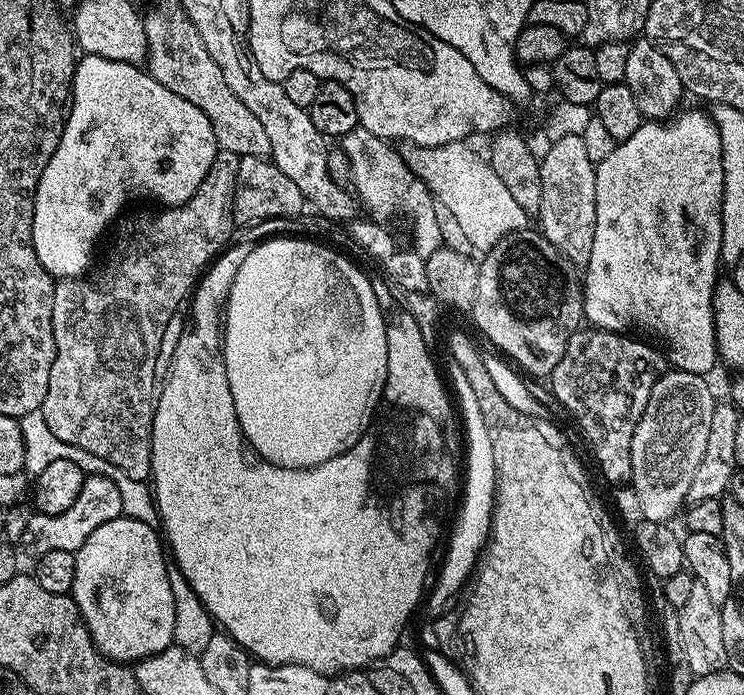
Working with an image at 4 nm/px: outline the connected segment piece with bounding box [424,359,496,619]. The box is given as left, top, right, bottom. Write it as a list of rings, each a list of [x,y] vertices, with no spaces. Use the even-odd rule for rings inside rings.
[[[452,359],[447,361],[450,388],[453,392],[457,407],[462,410],[462,420],[468,442],[464,454],[466,474],[462,476],[462,501],[451,529],[450,546],[444,558],[442,568],[434,578],[429,594],[424,602],[424,611],[429,619],[438,617],[450,605],[450,600],[469,583],[478,566],[489,536],[491,536],[492,512],[495,508],[496,494],[496,463],[494,462],[493,440],[491,440],[481,415],[477,397],[473,392],[460,364]],[[436,580],[436,582],[435,582]],[[468,580],[468,581],[467,581]],[[433,587],[433,588],[432,588]]]

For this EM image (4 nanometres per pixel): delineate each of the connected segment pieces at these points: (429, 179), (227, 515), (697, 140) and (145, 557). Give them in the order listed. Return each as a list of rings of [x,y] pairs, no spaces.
[[[464,142],[433,148],[404,146],[399,149],[399,154],[410,171],[428,187],[436,203],[443,204],[455,215],[475,251],[485,252],[506,234],[525,229],[528,215],[487,159],[468,146]]]
[[[217,257],[204,270],[204,275],[196,282],[187,309],[188,321],[172,348],[172,361],[168,364],[168,377],[163,377],[160,385],[160,397],[152,423],[152,475],[151,487],[156,497],[158,524],[166,537],[171,559],[175,567],[190,582],[194,594],[206,606],[217,625],[220,624],[225,633],[237,640],[249,657],[266,664],[301,664],[316,672],[339,674],[363,669],[373,662],[380,662],[396,648],[400,640],[400,631],[408,624],[412,611],[422,604],[422,597],[429,583],[428,567],[432,564],[432,551],[436,548],[436,539],[442,536],[440,528],[440,496],[408,496],[408,492],[384,492],[384,488],[376,488],[373,480],[365,486],[352,480],[352,470],[328,470],[315,472],[313,468],[304,468],[293,473],[292,480],[284,484],[268,484],[268,476],[260,480],[260,476],[250,476],[244,467],[250,463],[244,456],[246,441],[240,431],[239,420],[235,414],[234,399],[227,381],[227,368],[224,365],[224,332],[225,312],[231,294],[231,273],[226,273],[225,257]]]
[[[696,108],[690,109],[689,112],[684,111],[685,110],[677,111],[675,116],[665,121],[654,120],[641,124],[638,130],[634,130],[634,134],[630,134],[630,138],[626,138],[617,143],[614,154],[609,154],[601,164],[596,165],[596,225],[594,226],[594,246],[590,250],[590,258],[582,272],[584,320],[587,321],[591,327],[604,328],[608,332],[623,332],[625,334],[633,332],[636,334],[644,334],[644,331],[648,328],[649,334],[647,333],[647,335],[649,337],[657,336],[658,339],[665,340],[665,342],[668,343],[666,360],[673,369],[681,368],[690,374],[698,374],[699,376],[707,377],[709,375],[708,371],[710,371],[715,364],[718,364],[718,353],[716,350],[716,311],[712,309],[712,299],[716,293],[716,286],[718,283],[718,277],[716,277],[716,275],[722,271],[720,262],[720,251],[722,250],[722,138],[718,138],[718,126],[712,121],[712,117],[707,111],[699,112]]]
[[[119,516],[98,526],[75,554],[74,586],[70,595],[78,606],[90,638],[103,656],[117,662],[135,662],[173,647],[174,593],[170,590],[168,577],[170,560],[166,555],[165,541],[153,525]]]

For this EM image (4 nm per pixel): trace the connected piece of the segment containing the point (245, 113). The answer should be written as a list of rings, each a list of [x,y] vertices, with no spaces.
[[[179,3],[160,4],[152,13],[144,16],[144,29],[148,39],[147,71],[154,79],[162,82],[166,90],[174,90],[186,102],[194,102],[206,118],[214,126],[216,143],[223,151],[233,152],[236,156],[271,157],[272,146],[262,122],[254,118],[250,106],[230,90],[222,70],[218,70],[218,62],[210,58],[210,50],[206,50],[202,38],[198,38],[198,30]]]

